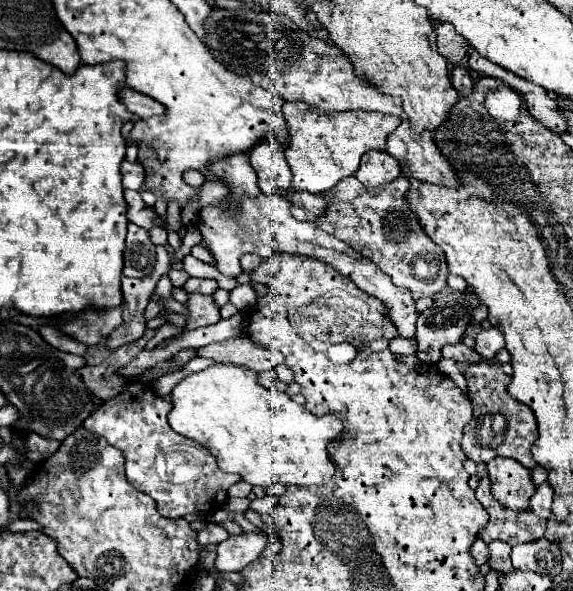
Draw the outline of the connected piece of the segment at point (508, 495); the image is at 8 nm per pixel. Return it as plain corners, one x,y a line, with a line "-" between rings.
495,458
487,464
491,478
491,494
499,504
511,510
527,510
529,498
535,494
535,484
527,468
511,458

